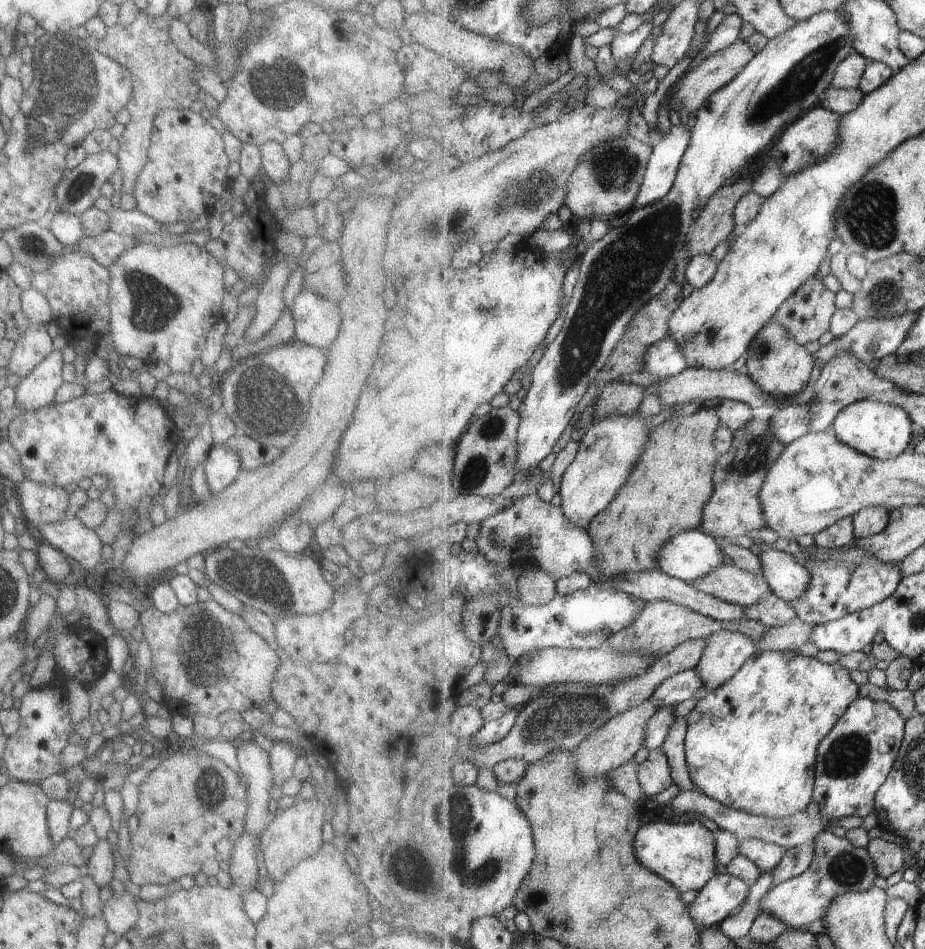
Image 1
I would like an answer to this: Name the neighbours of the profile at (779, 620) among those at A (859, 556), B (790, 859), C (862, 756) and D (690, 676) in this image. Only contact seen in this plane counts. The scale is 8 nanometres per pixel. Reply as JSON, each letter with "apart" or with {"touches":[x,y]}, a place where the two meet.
{"A":{"touches":[794,608]},"B":"apart","C":"apart","D":"apart"}

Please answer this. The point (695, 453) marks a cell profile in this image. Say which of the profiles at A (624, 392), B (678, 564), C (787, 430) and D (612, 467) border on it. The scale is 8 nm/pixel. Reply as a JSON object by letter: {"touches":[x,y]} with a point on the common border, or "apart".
{"A":"apart","B":{"touches":[670,539]},"C":"apart","D":{"touches":[624,483]}}

